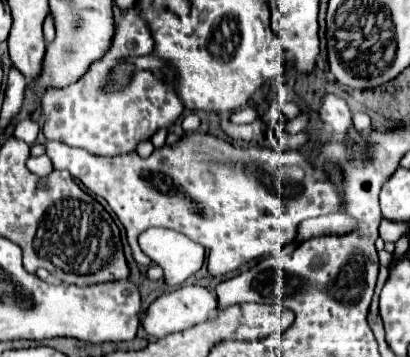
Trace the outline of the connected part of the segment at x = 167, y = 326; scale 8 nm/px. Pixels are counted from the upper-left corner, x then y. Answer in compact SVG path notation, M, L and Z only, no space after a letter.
M190 284L190 286L182 286L170 294L164 294L160 298L156 298L144 316L140 316L142 320L142 326L146 328L146 332L150 336L156 336L156 338L162 338L166 334L172 334L172 332L182 332L186 328L192 328L200 322L206 322L216 310L216 294L204 286L198 286L198 284Z

